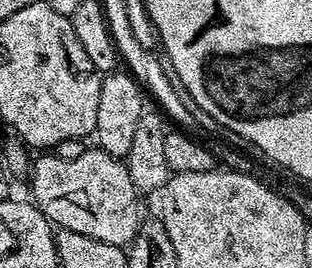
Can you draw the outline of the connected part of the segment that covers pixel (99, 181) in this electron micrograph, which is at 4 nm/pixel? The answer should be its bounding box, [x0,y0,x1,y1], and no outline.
[28,147,139,247]

